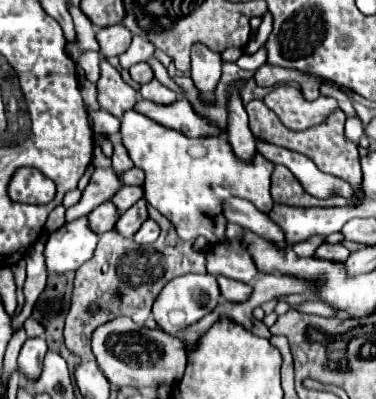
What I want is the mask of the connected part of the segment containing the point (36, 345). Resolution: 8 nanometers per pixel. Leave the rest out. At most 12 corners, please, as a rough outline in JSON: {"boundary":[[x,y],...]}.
{"boundary":[[44,337],[26,339],[18,369],[36,379],[48,351]]}

